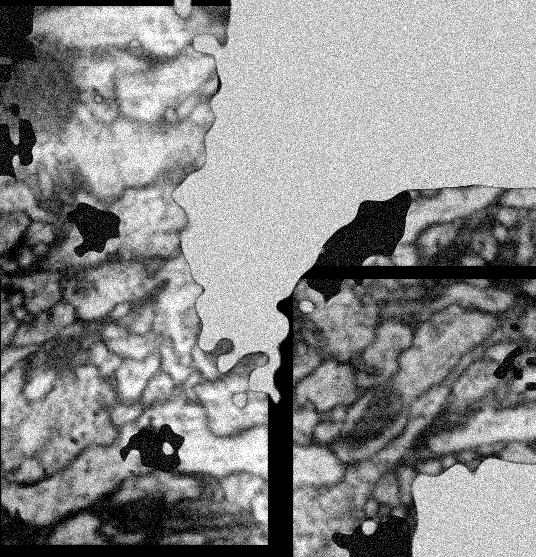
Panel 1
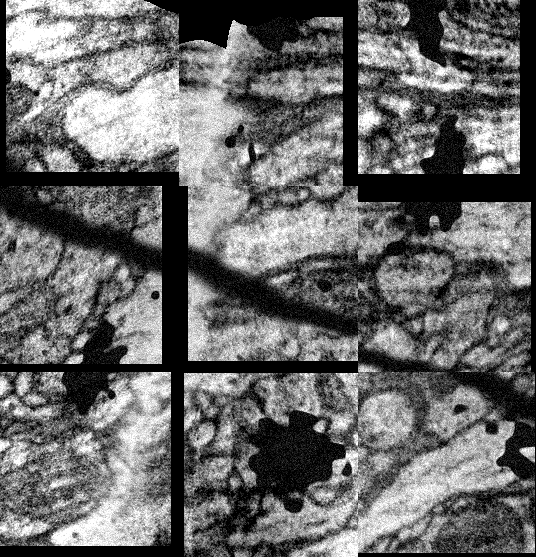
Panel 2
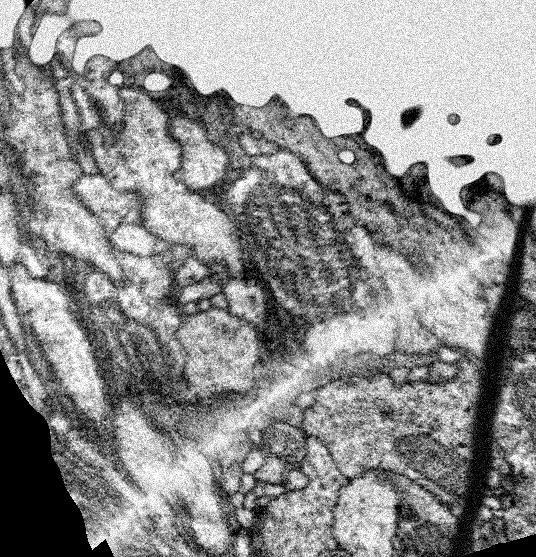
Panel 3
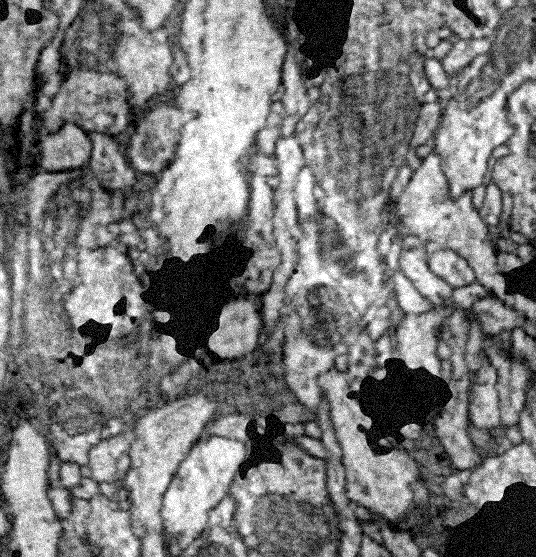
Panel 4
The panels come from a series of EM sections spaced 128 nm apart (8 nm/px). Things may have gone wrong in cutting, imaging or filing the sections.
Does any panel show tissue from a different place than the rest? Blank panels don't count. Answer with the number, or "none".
none

